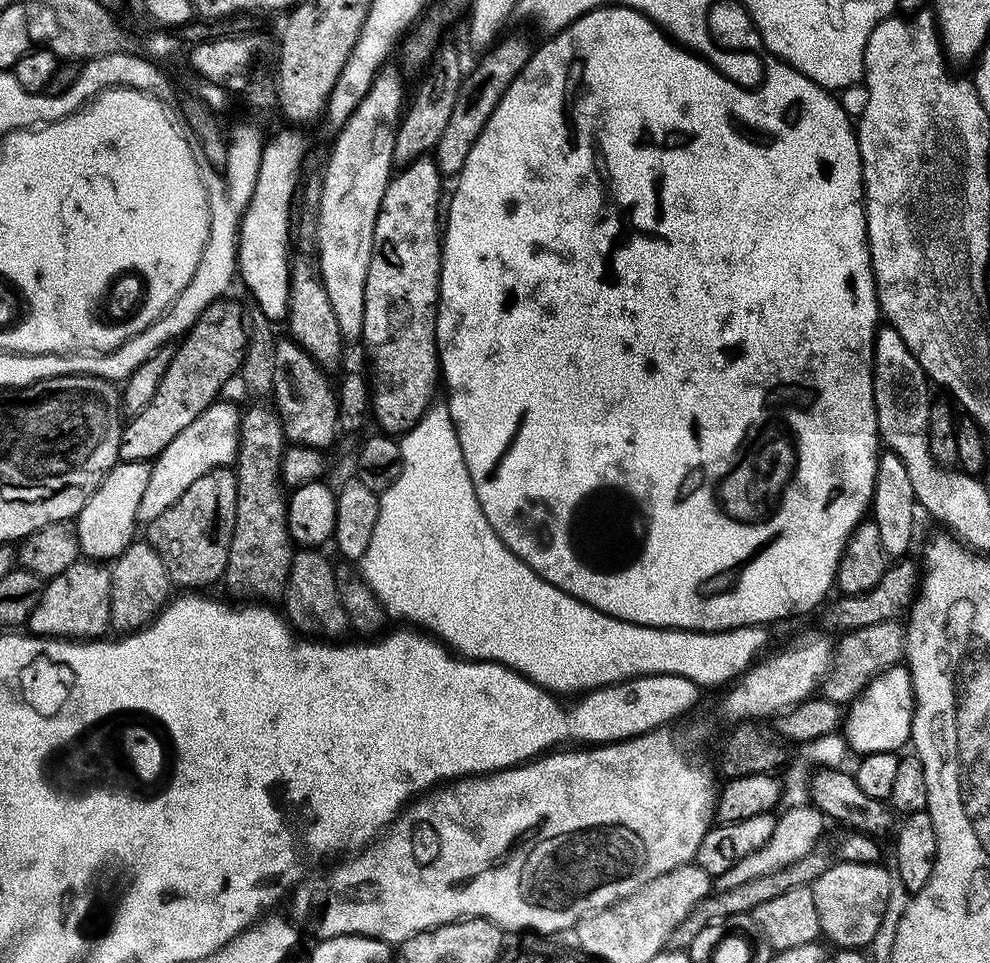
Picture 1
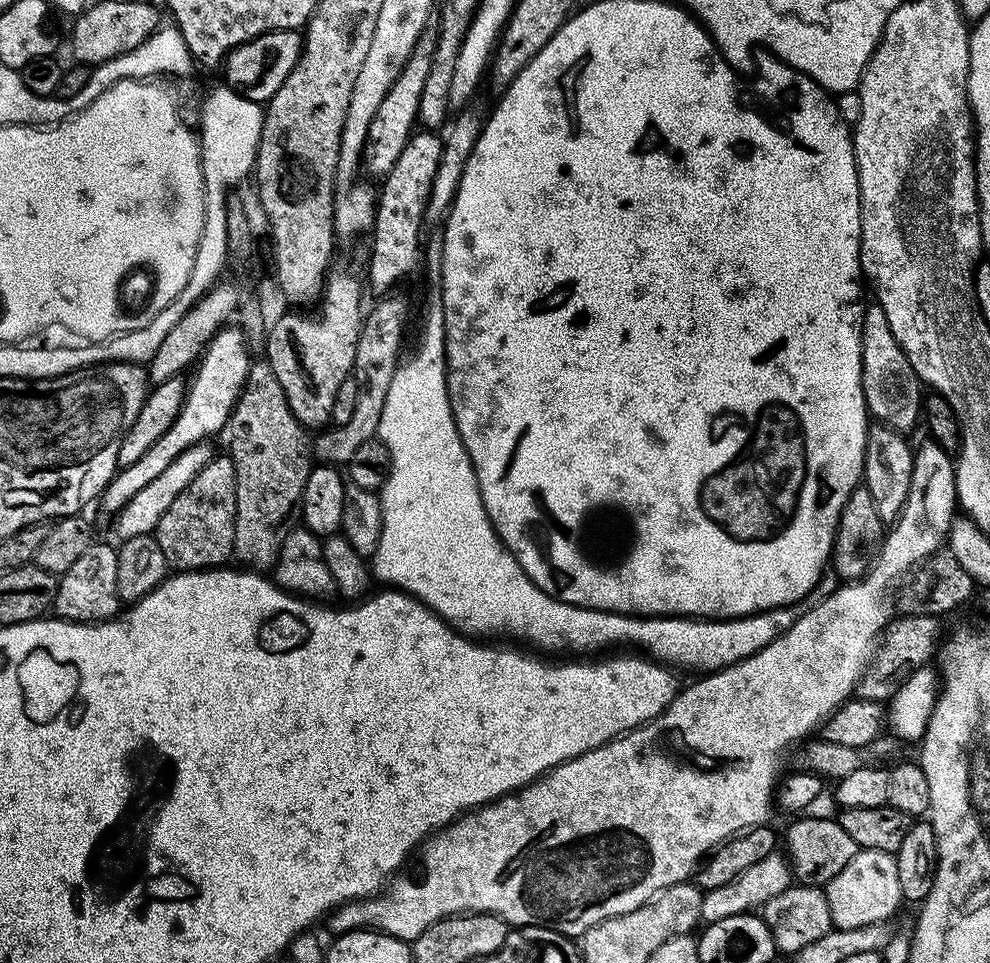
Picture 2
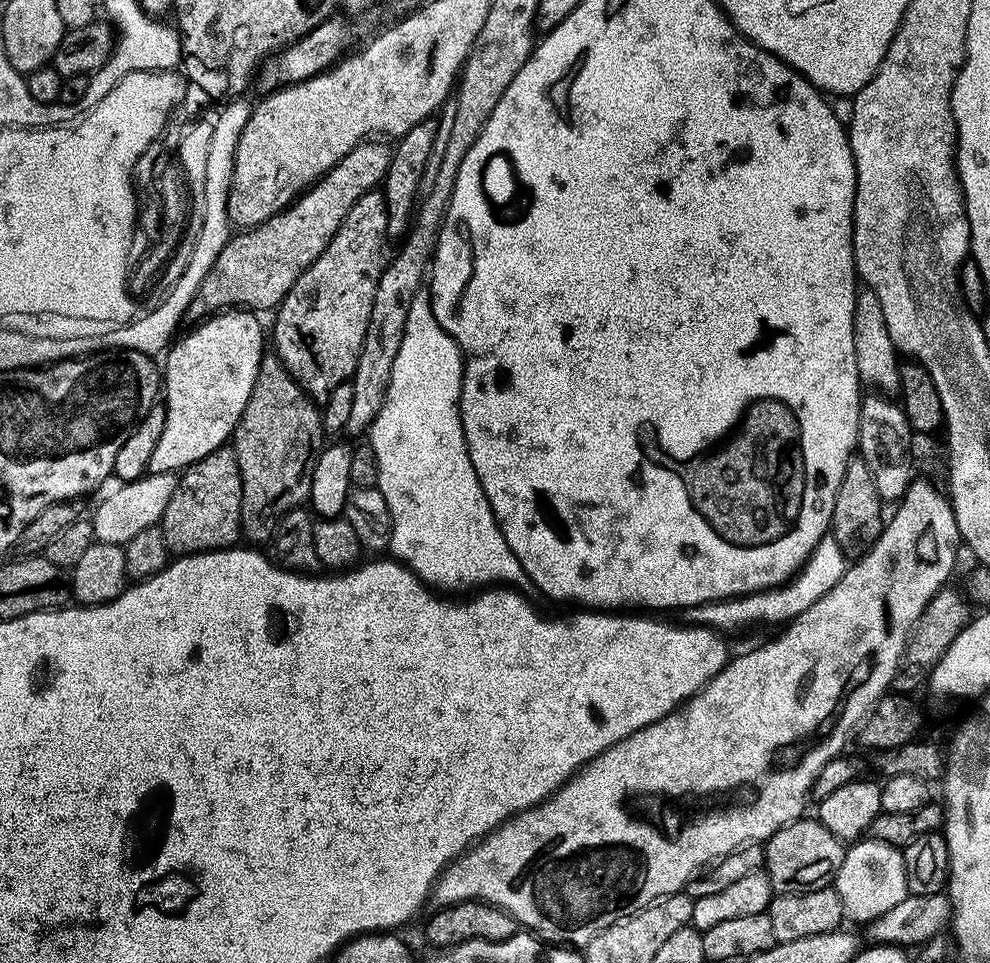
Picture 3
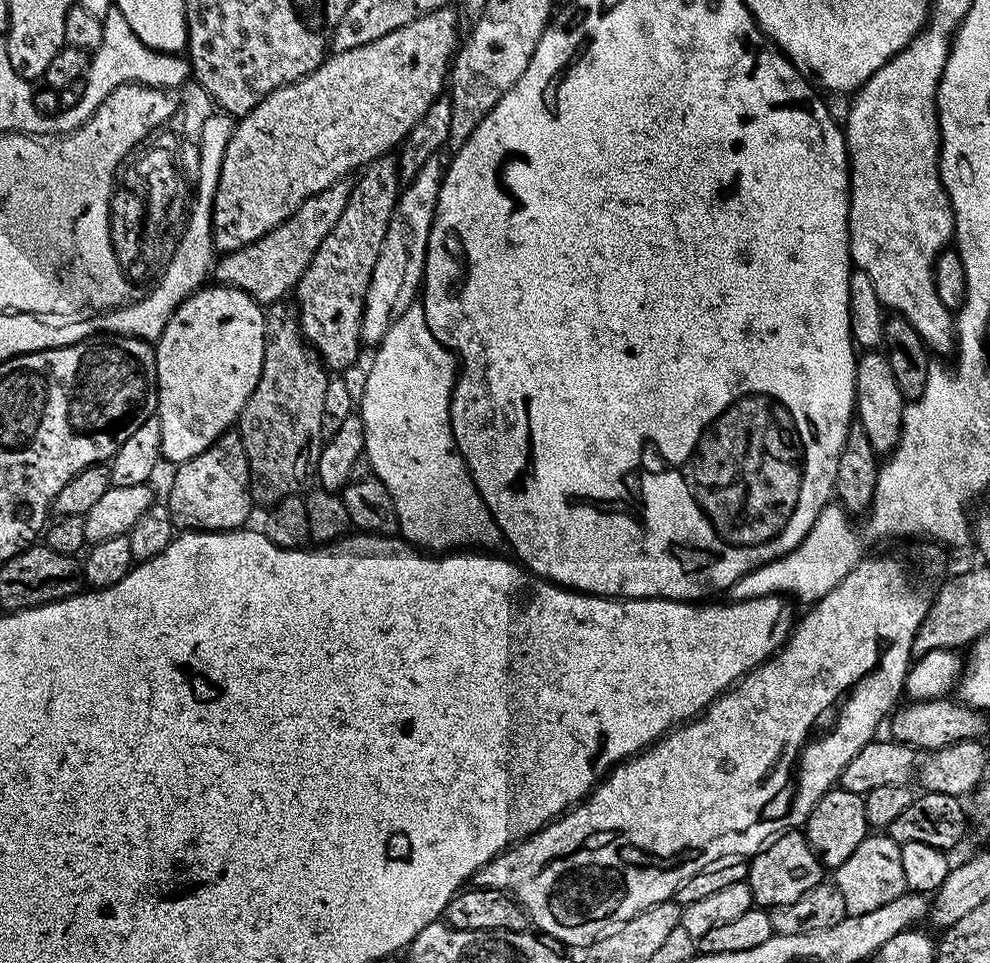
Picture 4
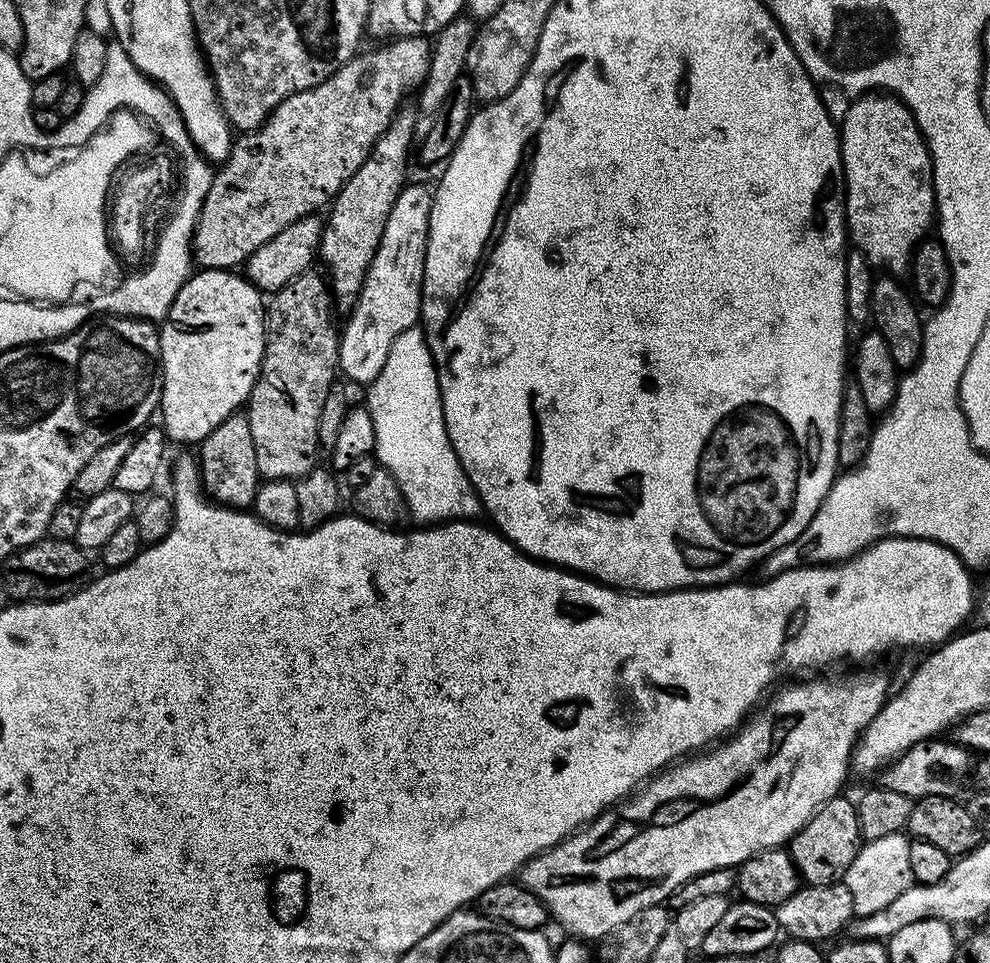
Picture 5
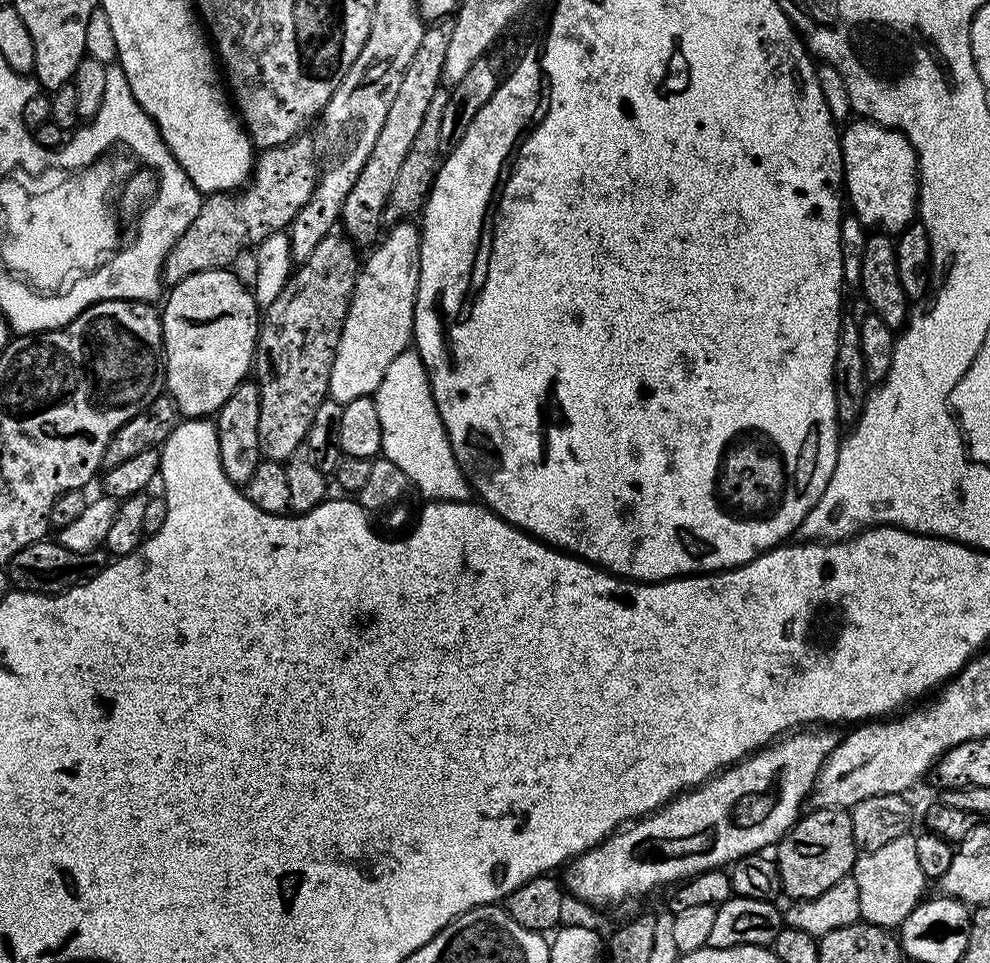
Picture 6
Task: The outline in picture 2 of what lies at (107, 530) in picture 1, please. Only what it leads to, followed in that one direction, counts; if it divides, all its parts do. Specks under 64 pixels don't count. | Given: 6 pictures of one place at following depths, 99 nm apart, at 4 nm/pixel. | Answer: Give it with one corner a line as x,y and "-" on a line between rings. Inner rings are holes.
225,326
217,332
191,373
192,384
190,380
184,393
184,406
170,430
166,430
166,434
162,434
162,438
158,438
158,442
154,442
154,446
150,446
150,450
146,450
146,454
142,454
142,458
134,462
134,466
120,468
104,488
102,501
104,500
104,508
109,514
120,512
122,506
126,506
126,502
130,502
130,498
134,498
134,494
138,494
142,486
154,482
154,478
158,478
158,474
162,474
162,470
166,470
166,466
170,466
170,462
178,458
178,454
182,454
190,446
207,441
207,436
212,436
215,432
225,431
248,377
248,358
248,344
239,327

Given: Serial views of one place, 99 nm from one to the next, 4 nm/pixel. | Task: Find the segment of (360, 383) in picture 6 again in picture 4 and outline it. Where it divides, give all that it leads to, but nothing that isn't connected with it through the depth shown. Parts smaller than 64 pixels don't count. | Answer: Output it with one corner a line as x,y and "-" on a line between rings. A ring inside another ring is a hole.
434,155
426,161
415,178
403,185
400,197
396,200
394,214
386,226
386,238
382,238
382,251
378,254
378,262
374,262
370,290
366,290
360,331
360,339
365,345
379,345
392,323
402,318
402,313
409,306
417,303
424,282
424,263
430,230
436,217
440,182
446,171
445,165
440,165
440,159
439,155

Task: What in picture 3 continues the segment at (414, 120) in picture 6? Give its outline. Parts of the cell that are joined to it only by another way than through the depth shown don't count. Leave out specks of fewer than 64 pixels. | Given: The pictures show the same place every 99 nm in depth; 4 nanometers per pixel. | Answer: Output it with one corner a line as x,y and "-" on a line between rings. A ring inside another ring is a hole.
373,190
362,194
362,198
358,198
358,202
354,202
354,206
350,206
350,214
346,214
342,226
338,226
338,234
334,234
334,238
330,238
326,250
322,250
322,254
318,254
318,258
311,266
296,279
294,286
286,294
286,298
279,308
275,309
276,321
273,322
272,328
270,324
271,347
274,349
276,356
286,366
289,374
302,386
306,395
311,400
316,401
317,405
323,406
330,398
330,394
334,394
334,389
342,383
351,381
354,370
358,366
358,354
362,354
362,338
366,338
366,322
370,322
370,306
374,306
374,290
378,290
378,278
384,271
386,263
384,240
387,241
388,239
388,211
386,210
386,198
383,191

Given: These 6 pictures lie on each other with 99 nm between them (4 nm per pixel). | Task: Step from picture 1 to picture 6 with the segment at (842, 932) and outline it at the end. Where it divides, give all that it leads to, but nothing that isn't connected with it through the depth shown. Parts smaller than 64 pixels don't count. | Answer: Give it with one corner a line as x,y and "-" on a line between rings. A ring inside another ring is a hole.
912,834
894,838
894,842
881,846
879,850
860,852
850,874
854,882
858,882
858,899
862,905
861,921
874,926
899,929
901,922
926,896
926,878
922,874
922,865
918,862
916,836

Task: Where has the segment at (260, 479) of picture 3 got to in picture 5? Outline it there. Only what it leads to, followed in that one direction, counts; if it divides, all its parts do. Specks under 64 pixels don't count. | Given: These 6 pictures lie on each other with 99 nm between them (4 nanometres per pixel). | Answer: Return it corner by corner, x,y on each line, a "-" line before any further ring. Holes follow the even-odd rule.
316,270
298,274
298,278
294,278
286,286
282,286
276,292
271,293
270,299
267,301
264,357
260,367
260,377
257,378
254,390
249,394
246,405
246,415
250,422
250,434
254,437
254,454
258,458
258,470
264,480
291,480
295,482
306,475
311,468
317,467
316,452
318,453
320,448
320,443
318,442
318,414
322,414
322,406
326,402
326,394
330,394
330,390
337,383
338,369
340,367
340,332
338,331
338,324
336,328
335,322
332,321
332,316
334,317
334,301
330,285
321,273
320,276
316,273

